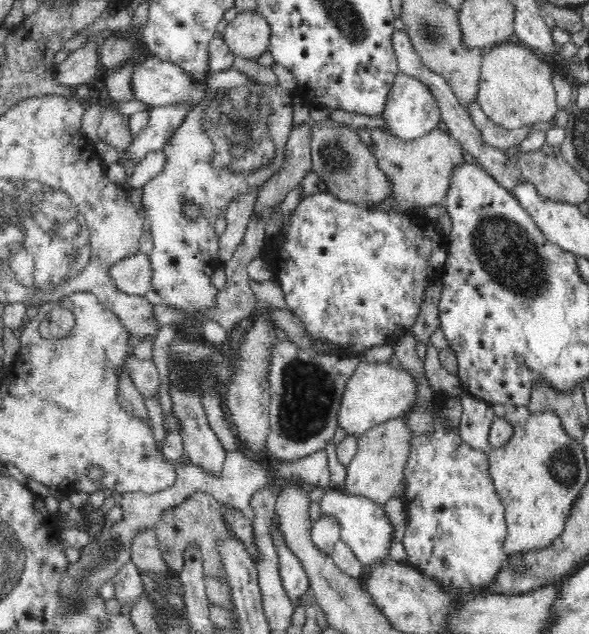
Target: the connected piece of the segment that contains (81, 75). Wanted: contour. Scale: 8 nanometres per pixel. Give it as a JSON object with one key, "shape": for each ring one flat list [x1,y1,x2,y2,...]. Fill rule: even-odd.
{"shape":[[91,41,70,53,54,70,53,77,59,84,75,88,80,84,88,84,95,78,99,66,97,43]]}

